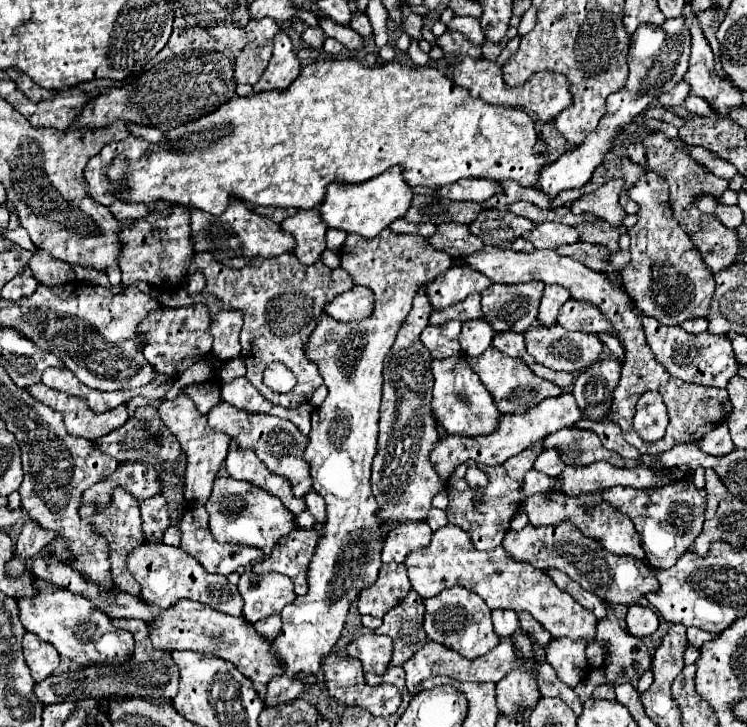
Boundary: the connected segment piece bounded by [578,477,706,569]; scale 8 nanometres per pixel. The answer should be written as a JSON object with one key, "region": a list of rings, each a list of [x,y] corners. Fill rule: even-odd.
{"region":[[[684,477],[678,483],[664,485],[660,489],[628,489],[628,487],[612,487],[604,493],[594,495],[580,495],[578,501],[584,501],[586,505],[598,505],[602,501],[608,501],[618,511],[628,515],[640,535],[642,549],[646,553],[646,559],[656,569],[668,569],[672,567],[682,553],[686,553],[694,539],[702,531],[704,523],[704,509],[706,509],[706,491],[698,491],[690,477]]]}

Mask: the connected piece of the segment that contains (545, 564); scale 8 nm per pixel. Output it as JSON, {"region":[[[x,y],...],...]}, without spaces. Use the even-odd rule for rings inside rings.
{"region":[[[564,521],[558,527],[534,527],[526,525],[522,531],[508,531],[504,537],[504,549],[510,557],[518,561],[526,561],[534,565],[536,569],[558,569],[566,575],[570,575],[576,583],[580,583],[586,591],[594,591],[600,599],[618,605],[632,605],[638,599],[642,599],[650,591],[658,591],[658,581],[654,579],[650,565],[646,565],[642,559],[634,557],[618,557],[610,555],[596,539],[586,537],[576,525]]]}

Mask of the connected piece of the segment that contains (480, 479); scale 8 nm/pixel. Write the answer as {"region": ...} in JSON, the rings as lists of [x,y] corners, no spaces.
{"region":[[[470,467],[470,469],[466,471],[466,479],[468,479],[468,483],[470,483],[470,487],[472,487],[474,491],[480,491],[480,489],[486,487],[486,475],[484,475],[480,469]]]}

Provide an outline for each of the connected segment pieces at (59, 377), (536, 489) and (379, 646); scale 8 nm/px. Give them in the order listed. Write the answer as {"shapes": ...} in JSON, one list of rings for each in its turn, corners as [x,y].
{"shapes":[[[[54,369],[54,389],[70,393],[70,395],[76,395],[76,397],[90,397],[90,395],[100,393],[100,391],[90,389],[84,383],[80,383],[74,377],[74,373],[68,371],[68,369]]],[[[532,469],[530,473],[526,473],[526,477],[522,481],[522,493],[526,497],[530,497],[534,493],[544,493],[550,489],[550,485],[554,485],[554,477],[548,477],[548,475]]],[[[376,633],[360,635],[346,645],[346,653],[358,659],[366,673],[376,673],[376,675],[388,669],[390,651],[392,651],[390,637],[376,635]]]]}

